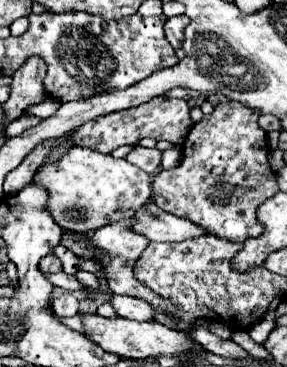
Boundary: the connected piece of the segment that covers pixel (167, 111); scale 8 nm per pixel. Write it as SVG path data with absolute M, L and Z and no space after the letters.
M164 96L152 98L148 104L140 104L136 108L112 112L108 116L100 116L92 122L82 124L76 130L76 144L78 146L88 146L96 152L110 154L114 148L122 144L138 144L142 138L154 138L154 140L168 140L174 144L182 144L192 128L192 118L190 118L190 108L186 100L170 100Z

